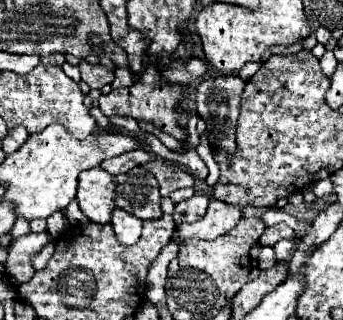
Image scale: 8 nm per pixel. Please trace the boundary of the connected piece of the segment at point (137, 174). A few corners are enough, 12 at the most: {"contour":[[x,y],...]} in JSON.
{"contour":[[142,167],[120,173],[116,207],[162,217],[158,183]]}

